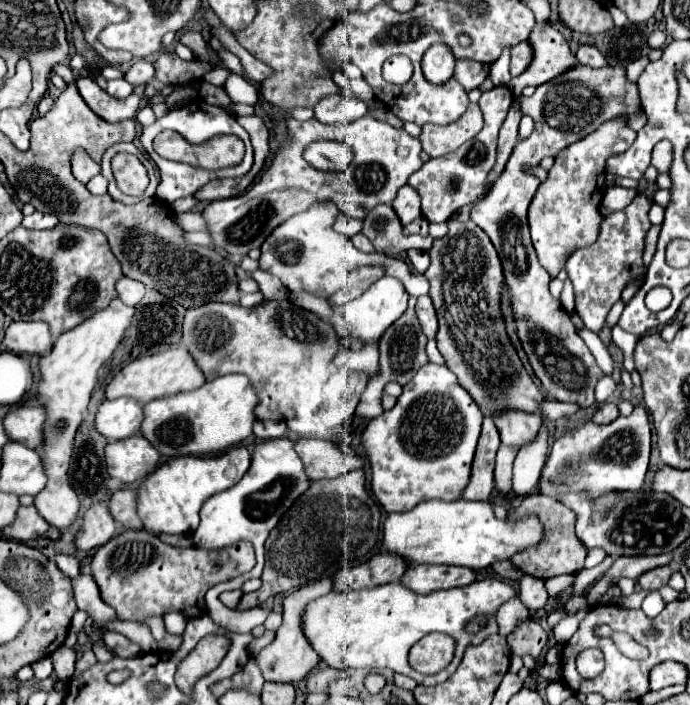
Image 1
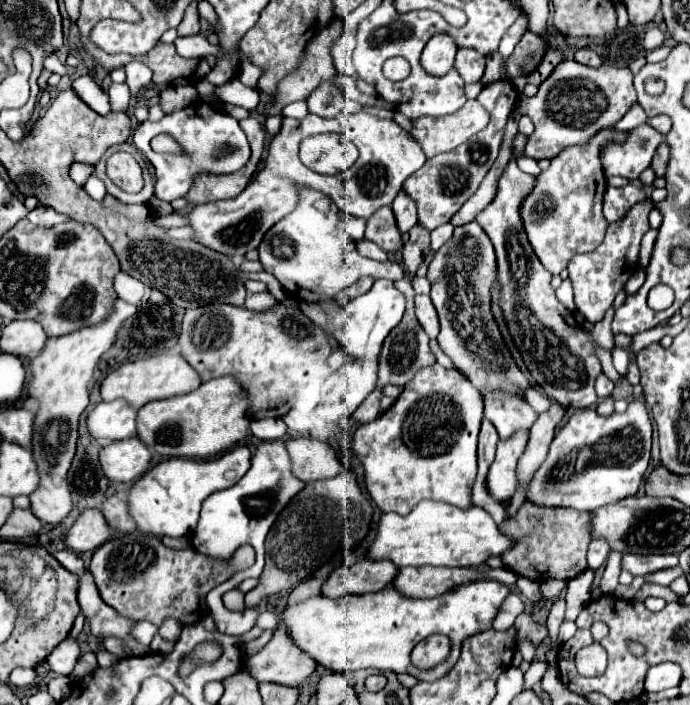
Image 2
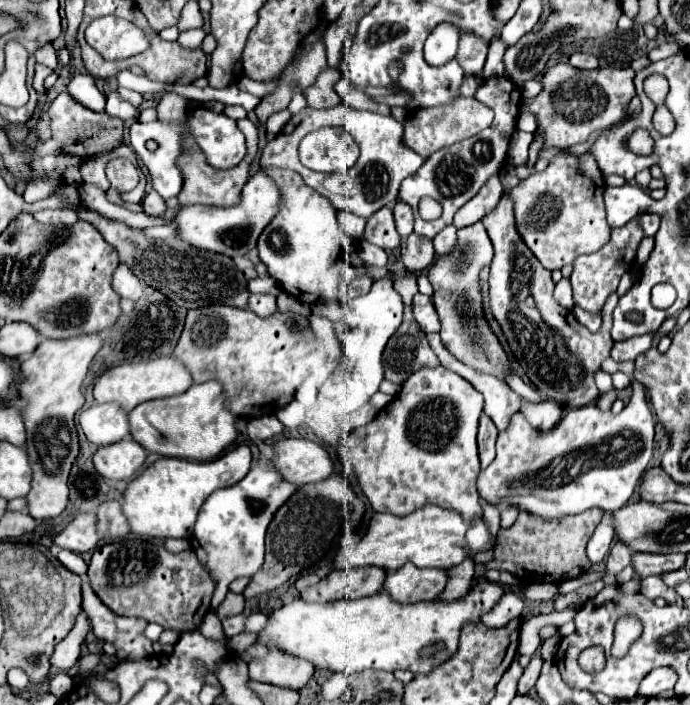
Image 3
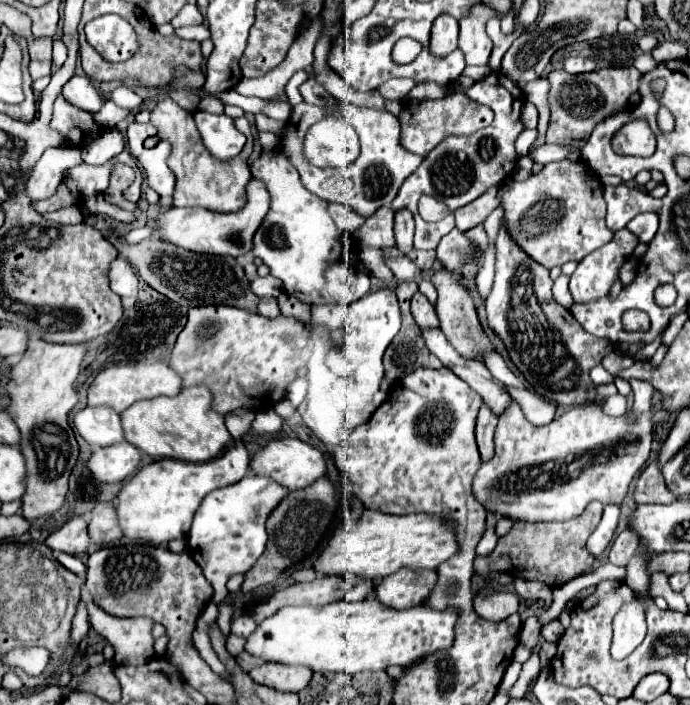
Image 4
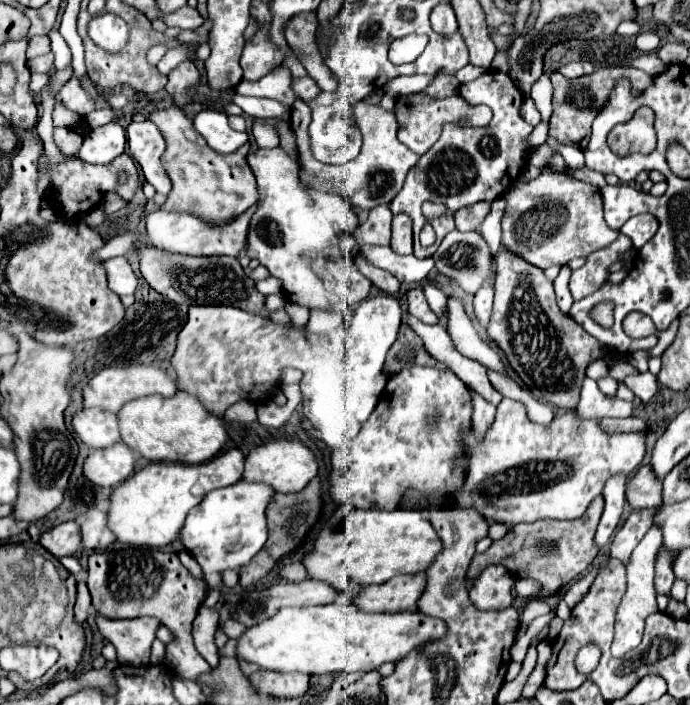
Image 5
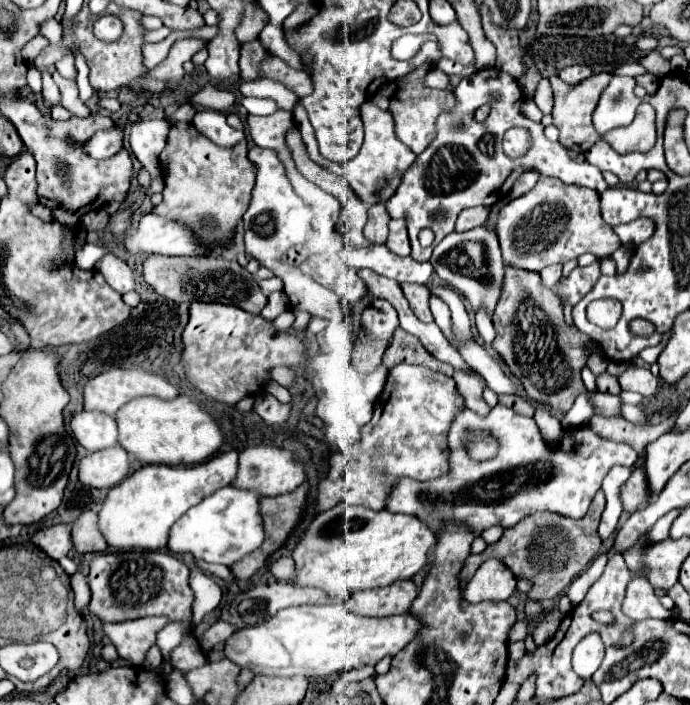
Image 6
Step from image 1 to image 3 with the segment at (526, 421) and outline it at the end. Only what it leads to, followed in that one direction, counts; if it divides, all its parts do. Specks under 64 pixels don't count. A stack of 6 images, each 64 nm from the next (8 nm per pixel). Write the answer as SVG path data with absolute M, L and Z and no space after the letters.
M438 334L428 336L430 348L438 356L440 364L448 370L458 372L462 378L466 378L478 392L484 396L484 412L492 418L498 430L506 430L510 426L510 420L514 414L522 410L522 398L502 380L494 380L494 376L480 374L464 364L460 364L440 342Z

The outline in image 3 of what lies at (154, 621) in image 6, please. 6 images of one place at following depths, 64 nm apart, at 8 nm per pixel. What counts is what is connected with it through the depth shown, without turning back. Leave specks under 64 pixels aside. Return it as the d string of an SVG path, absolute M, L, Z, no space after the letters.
M88 576L82 578L82 610L92 624L92 632L100 640L112 642L116 646L118 660L142 660L154 654L152 642L142 634L148 622L140 618L118 616L110 608L106 608L92 590Z

